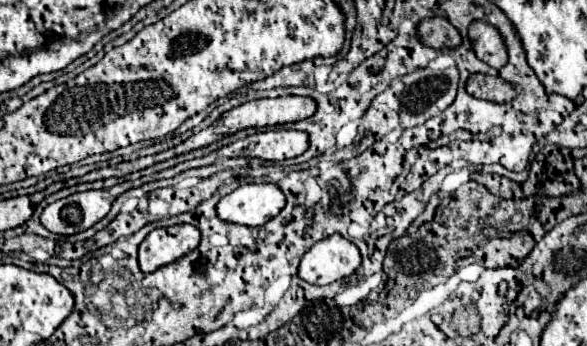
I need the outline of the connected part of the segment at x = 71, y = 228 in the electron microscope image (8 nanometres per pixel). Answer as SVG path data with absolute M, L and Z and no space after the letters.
M107 190L71 194L63 200L49 204L41 214L41 224L53 234L79 234L83 230L89 230L101 218L105 218L111 210L113 200L115 198Z

